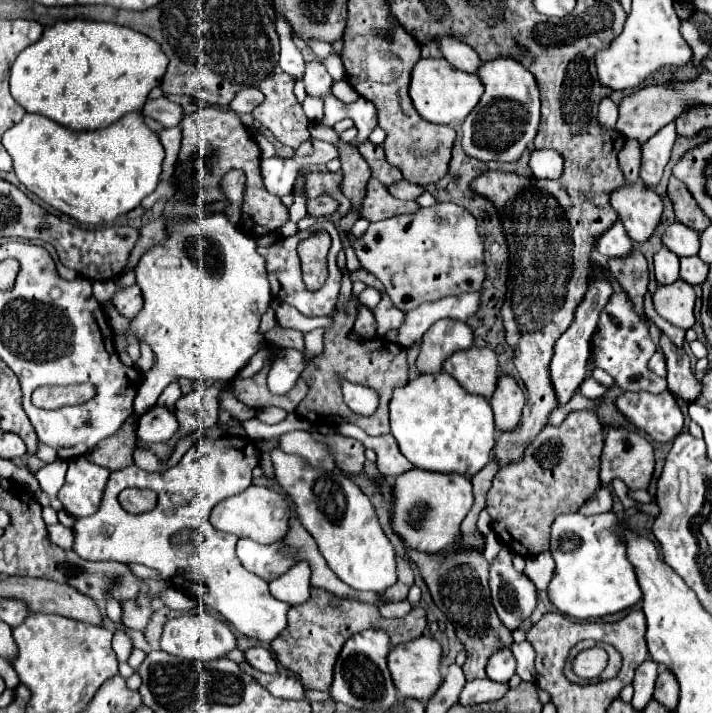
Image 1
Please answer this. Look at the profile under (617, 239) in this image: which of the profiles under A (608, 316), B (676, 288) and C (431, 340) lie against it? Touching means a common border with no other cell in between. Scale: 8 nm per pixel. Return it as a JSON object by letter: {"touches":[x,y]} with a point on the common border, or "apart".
{"A":"apart","B":"apart","C":"apart"}

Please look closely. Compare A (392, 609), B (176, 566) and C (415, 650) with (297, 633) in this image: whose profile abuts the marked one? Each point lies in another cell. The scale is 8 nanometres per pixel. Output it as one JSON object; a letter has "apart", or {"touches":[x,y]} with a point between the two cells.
{"A":{"touches":[393,617]},"B":{"touches":[283,630]},"C":{"touches":[408,640]}}

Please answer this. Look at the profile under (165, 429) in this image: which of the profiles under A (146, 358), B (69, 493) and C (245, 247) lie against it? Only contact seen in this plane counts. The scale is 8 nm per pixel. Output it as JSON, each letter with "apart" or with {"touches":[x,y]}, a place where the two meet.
{"A":"apart","B":"apart","C":{"touches":[146,411]}}

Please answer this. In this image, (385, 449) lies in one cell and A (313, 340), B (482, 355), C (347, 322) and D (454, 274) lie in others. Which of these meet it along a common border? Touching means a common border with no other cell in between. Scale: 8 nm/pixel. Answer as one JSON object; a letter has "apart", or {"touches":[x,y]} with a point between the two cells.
{"A":"apart","B":"apart","C":{"touches":[364,431]},"D":"apart"}

